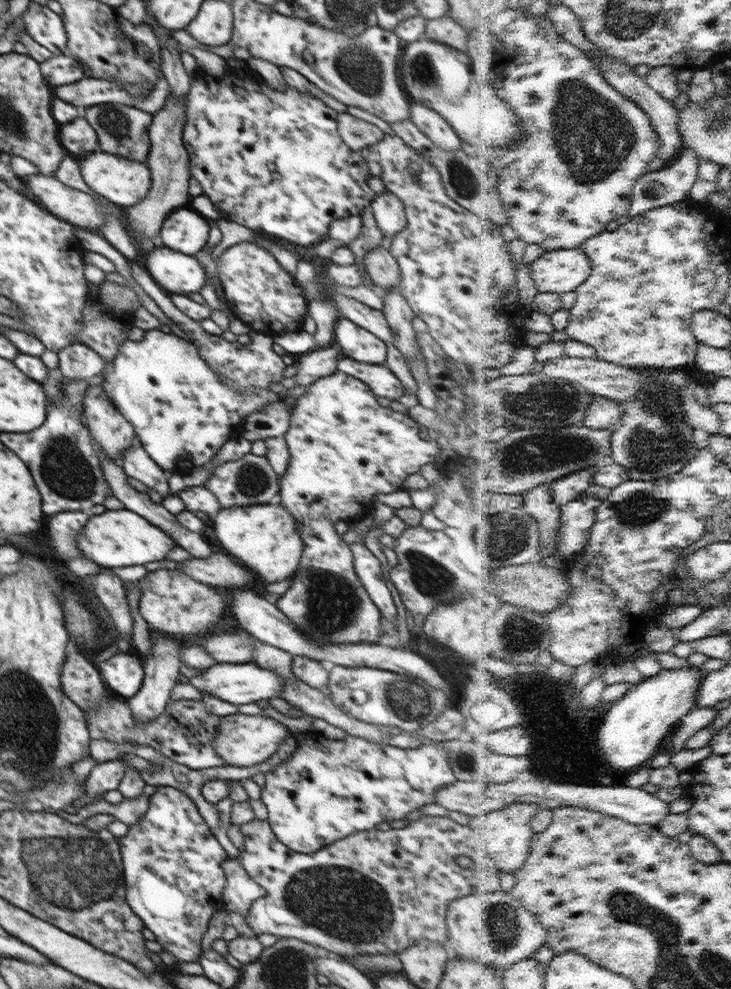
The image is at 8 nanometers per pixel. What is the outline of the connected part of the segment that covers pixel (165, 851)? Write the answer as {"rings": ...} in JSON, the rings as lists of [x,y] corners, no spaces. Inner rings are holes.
{"rings":[[[171,786],[158,787],[156,792],[149,796],[149,806],[144,817],[137,823],[130,825],[124,835],[119,836],[118,844],[121,859],[123,860],[126,902],[132,911],[134,911],[134,914],[142,919],[144,926],[155,934],[155,940],[162,945],[163,950],[176,956],[176,960],[178,961],[173,964],[174,968],[176,968],[179,973],[182,973],[180,968],[181,962],[199,962],[204,931],[208,929],[208,923],[212,915],[218,910],[218,902],[222,902],[222,893],[224,893],[224,887],[226,887],[226,874],[224,874],[224,870],[222,870],[222,862],[224,862],[224,859],[228,859],[226,851],[224,851],[224,848],[220,845],[216,837],[214,837],[213,830],[209,828],[206,821],[202,818],[202,815],[198,812],[196,803],[194,803],[188,795],[184,794],[184,792]]]}

